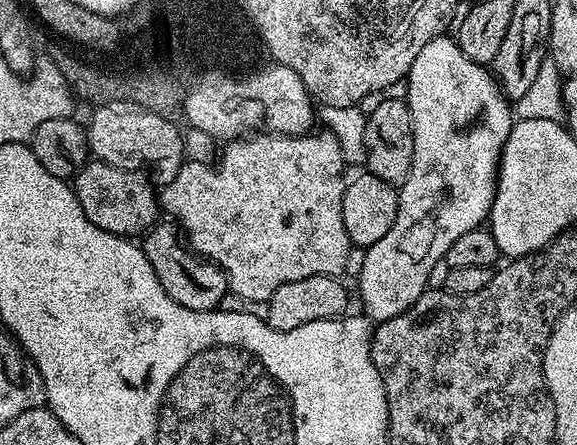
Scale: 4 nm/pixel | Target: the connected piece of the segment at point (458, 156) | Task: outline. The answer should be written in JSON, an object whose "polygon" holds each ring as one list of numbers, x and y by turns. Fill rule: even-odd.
{"polygon":[[443,34,437,36,432,42,428,42,428,46,424,46,424,50,420,50,420,54,416,54,416,62,412,62,412,70,406,75,404,99,412,114,412,130,414,131,412,166,408,170,408,178,398,188,398,209,396,210,396,222,392,222,392,230,388,230,388,234,384,234,384,238,380,238,380,242,365,249,366,257,363,269,356,275,358,296,362,299,362,308,366,311,367,318,374,320,373,322,391,320,404,314,404,310,408,310,422,297,423,292,428,288,428,274,432,274,432,266,436,266,436,262,446,259,448,246,452,246,452,242,456,242,456,238,460,238,460,234,468,234,468,230,483,227,487,223,490,207,496,194,498,163,502,157,504,142,510,133,512,104,507,100,506,93,502,91,497,79,492,75,491,69,485,64,472,62,472,58,468,58,468,54,464,54,464,50,460,50,457,39,450,37,449,40,448,37,449,35]]}

